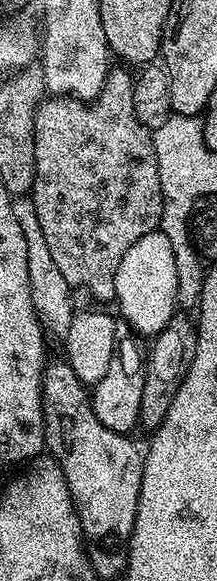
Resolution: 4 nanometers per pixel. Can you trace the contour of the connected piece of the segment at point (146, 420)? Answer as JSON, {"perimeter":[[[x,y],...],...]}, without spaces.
{"perimeter":[[[175,313],[171,320],[164,325],[161,332],[153,336],[150,347],[150,355],[145,360],[146,380],[144,389],[138,398],[138,421],[150,433],[158,430],[158,426],[164,421],[168,408],[172,401],[176,401],[176,393],[180,389],[183,377],[188,373],[192,365],[192,357],[196,357],[196,345],[198,344],[198,329],[193,318],[186,313]]]}

